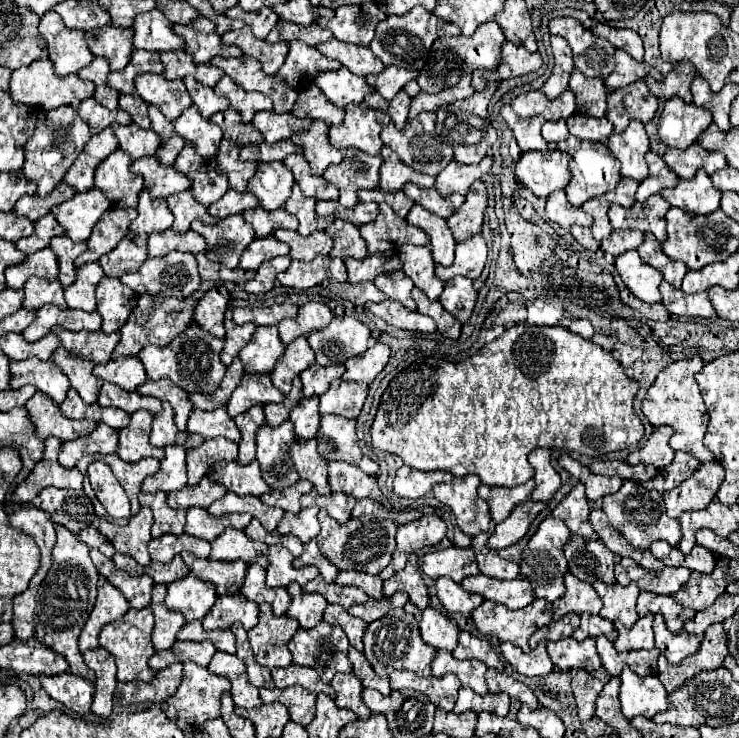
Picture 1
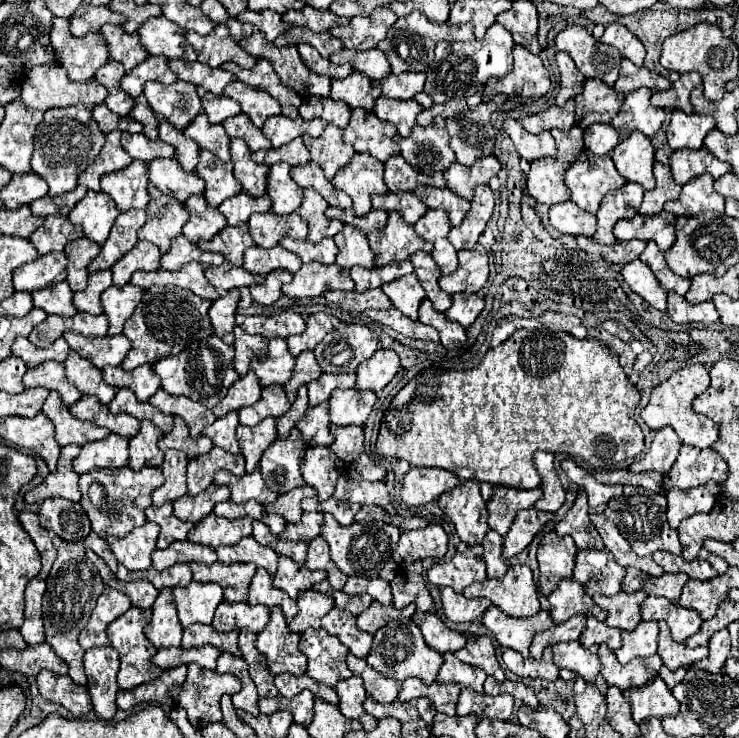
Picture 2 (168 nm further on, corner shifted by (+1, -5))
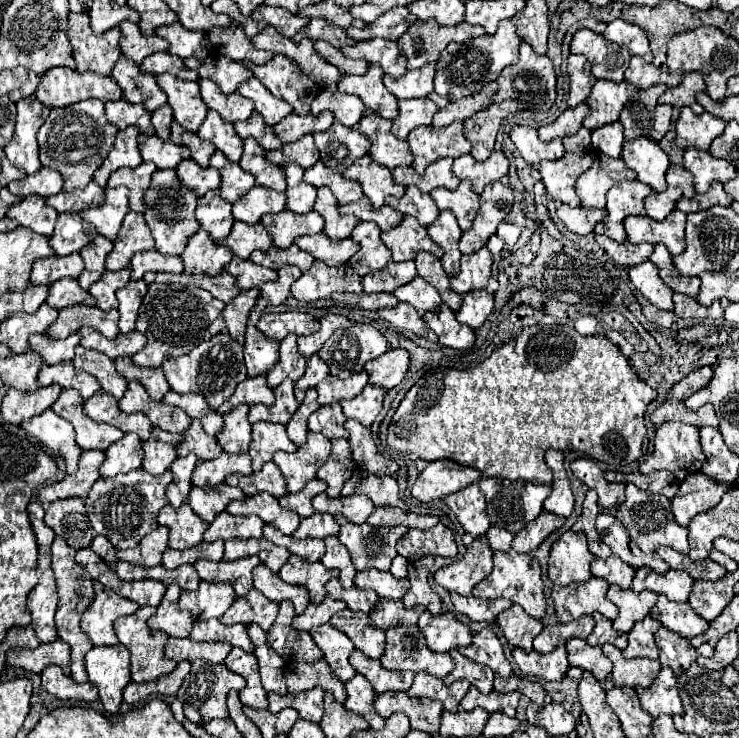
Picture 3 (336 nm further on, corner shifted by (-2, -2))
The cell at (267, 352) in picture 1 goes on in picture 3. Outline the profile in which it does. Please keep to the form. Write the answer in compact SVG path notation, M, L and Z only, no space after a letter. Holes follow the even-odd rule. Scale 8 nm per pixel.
M288 334L282 342L280 342L280 360L276 362L276 366L266 374L268 386L276 388L280 382L284 382L286 378L290 380L298 380L304 374L304 364L306 358L300 356L298 346L296 346L296 336Z

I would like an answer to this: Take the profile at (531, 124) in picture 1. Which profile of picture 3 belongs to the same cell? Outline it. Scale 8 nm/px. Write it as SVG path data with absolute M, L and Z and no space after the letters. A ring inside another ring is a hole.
M514 126L510 138L518 152L522 154L522 158L532 166L538 166L542 160L558 160L564 154L562 140L542 142L538 138L536 128L530 126Z

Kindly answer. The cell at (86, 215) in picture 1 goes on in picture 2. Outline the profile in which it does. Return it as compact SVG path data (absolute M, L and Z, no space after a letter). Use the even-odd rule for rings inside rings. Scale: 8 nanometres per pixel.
M87 191L87 195L69 213L69 221L83 227L85 237L99 245L103 245L109 237L109 231L117 217L117 205L103 191Z

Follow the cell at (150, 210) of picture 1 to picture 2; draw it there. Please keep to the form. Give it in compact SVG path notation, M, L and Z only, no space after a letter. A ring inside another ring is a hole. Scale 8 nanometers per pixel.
M149 185L149 195L151 203L147 207L147 223L139 231L139 239L157 245L165 253L169 251L171 239L177 237L187 223L189 211L173 197L161 195L161 191L157 191L153 185Z

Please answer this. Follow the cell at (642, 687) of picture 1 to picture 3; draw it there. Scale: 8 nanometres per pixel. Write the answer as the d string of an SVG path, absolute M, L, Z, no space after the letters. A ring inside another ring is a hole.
M662 668L656 680L652 682L652 686L636 688L636 692L644 712L648 712L652 718L660 714L674 716L684 712L680 696L678 696L678 688L676 688L676 676L670 668Z

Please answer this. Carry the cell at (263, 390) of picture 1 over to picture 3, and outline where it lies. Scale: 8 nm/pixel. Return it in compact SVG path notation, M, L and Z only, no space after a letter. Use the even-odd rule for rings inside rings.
M284 380L280 386L274 388L276 394L276 402L272 406L264 406L264 404L254 404L250 406L248 412L248 420L254 422L280 422L280 424L288 424L288 420L292 418L292 414L298 408L298 402L294 398L294 382L292 380Z

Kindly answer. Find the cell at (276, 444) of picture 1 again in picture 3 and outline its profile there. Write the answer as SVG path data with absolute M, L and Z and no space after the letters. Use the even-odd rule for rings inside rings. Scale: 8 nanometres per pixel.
M308 432L306 444L302 444L296 452L276 452L274 462L278 464L288 492L298 492L316 476L316 470L330 456L330 440Z

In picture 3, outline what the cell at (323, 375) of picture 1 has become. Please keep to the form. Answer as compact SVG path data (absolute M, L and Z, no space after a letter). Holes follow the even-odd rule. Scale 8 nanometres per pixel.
M362 370L356 376L348 378L348 380L340 380L334 376L328 376L326 380L322 380L316 390L318 390L318 402L324 404L332 404L332 402L340 402L344 398L356 398L364 386L368 384L368 374Z

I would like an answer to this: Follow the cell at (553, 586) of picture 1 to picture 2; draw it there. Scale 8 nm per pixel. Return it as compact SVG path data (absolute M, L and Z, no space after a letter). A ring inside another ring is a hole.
M555 531L543 535L537 551L537 561L539 561L539 583L543 595L549 595L557 583L565 577L573 577L573 567L575 567L575 541L573 537L565 535L559 537Z

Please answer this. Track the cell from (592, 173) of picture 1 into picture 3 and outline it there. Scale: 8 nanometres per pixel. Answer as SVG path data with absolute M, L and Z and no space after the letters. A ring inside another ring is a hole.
M598 156L592 166L576 178L576 192L582 200L582 206L604 208L606 192L622 180L634 180L636 172L626 168L622 158Z

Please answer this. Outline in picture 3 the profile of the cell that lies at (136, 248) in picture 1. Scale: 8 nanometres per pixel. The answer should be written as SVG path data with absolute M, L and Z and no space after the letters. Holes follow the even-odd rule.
M146 250L146 252L136 252L130 262L132 276L130 280L140 280L144 272L174 272L180 274L184 272L184 266L180 264L178 256L164 256L156 250Z

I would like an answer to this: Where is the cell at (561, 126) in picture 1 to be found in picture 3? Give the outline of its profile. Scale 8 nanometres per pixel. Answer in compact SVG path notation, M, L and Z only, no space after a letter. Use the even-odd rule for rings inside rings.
M580 128L576 136L564 138L564 146L566 146L566 152L560 160L540 162L540 176L546 186L548 198L556 202L564 202L568 206L580 206L580 198L574 190L574 180L594 160L591 131Z

